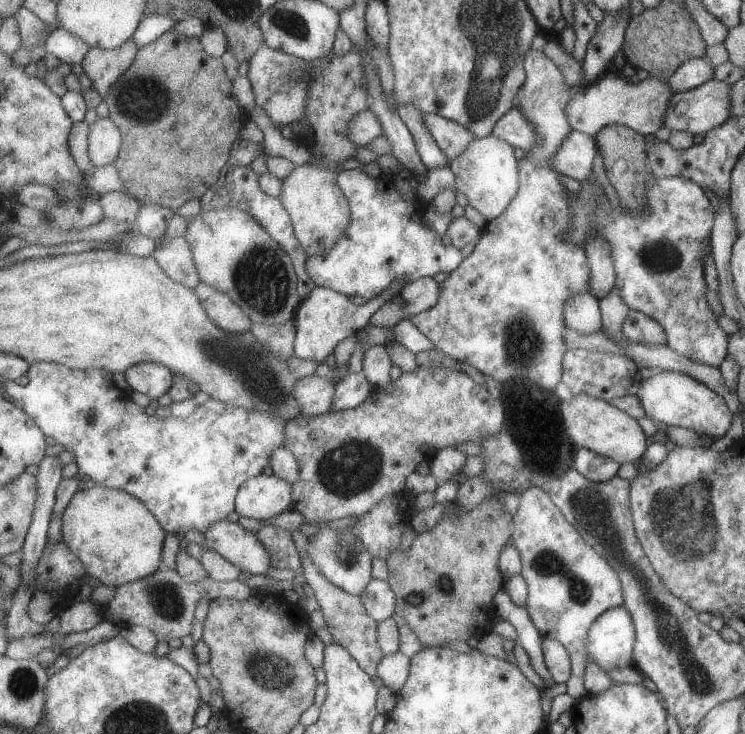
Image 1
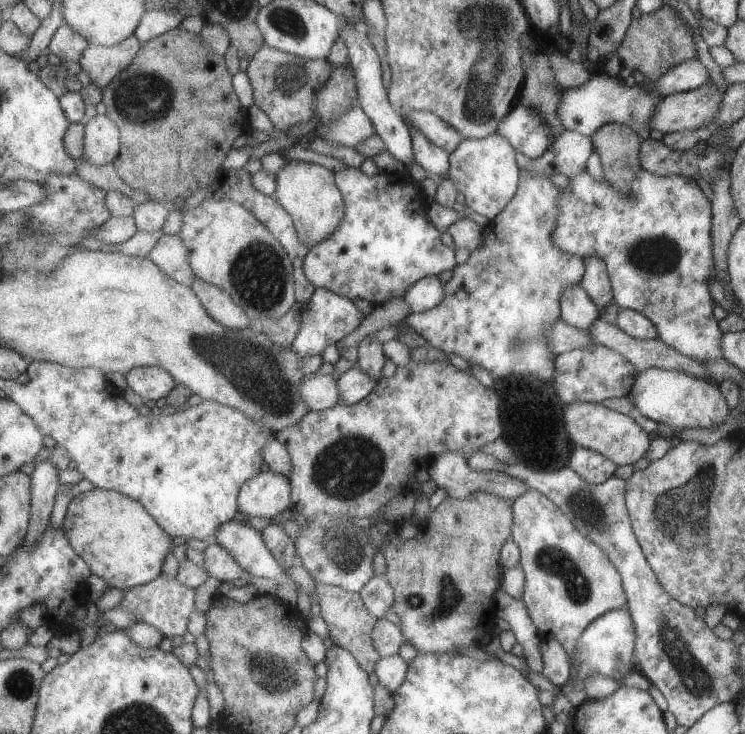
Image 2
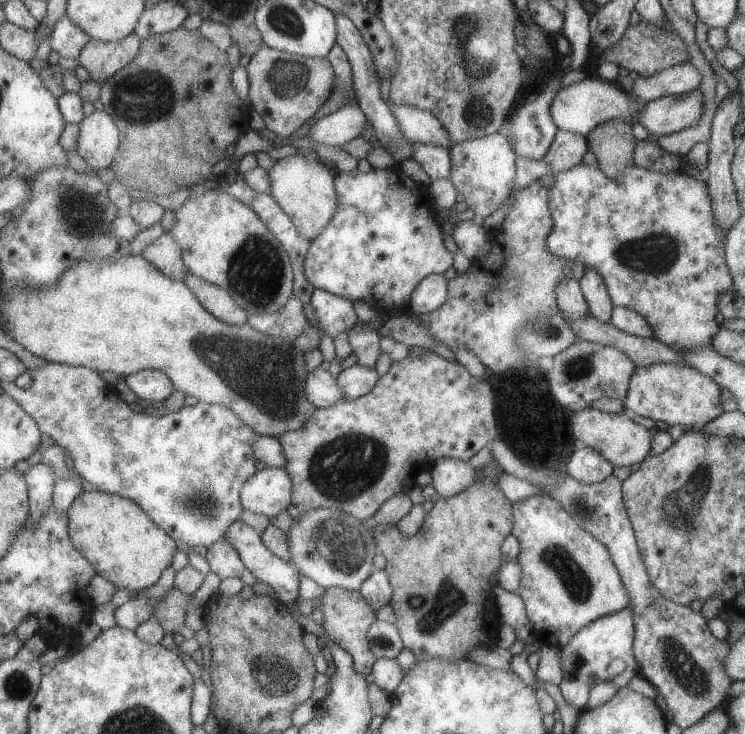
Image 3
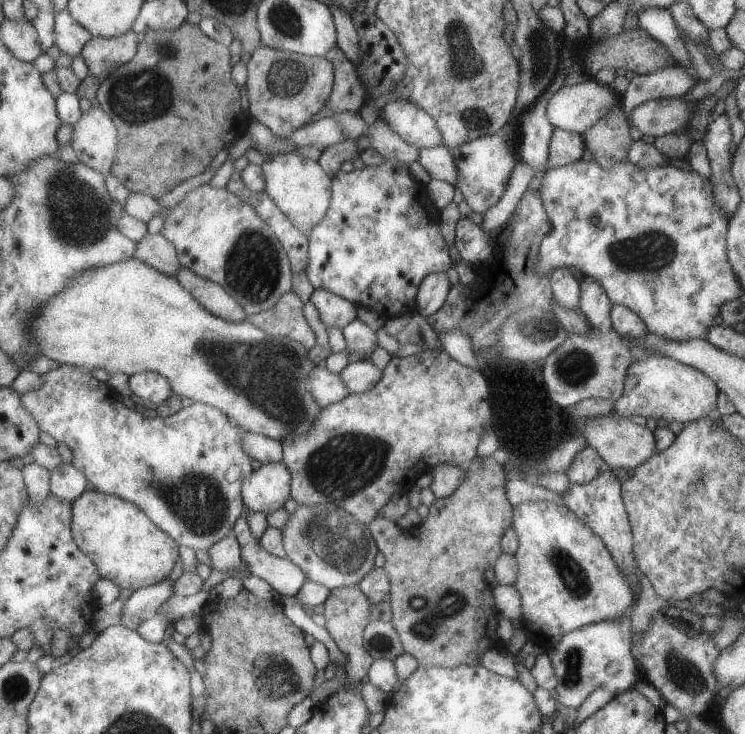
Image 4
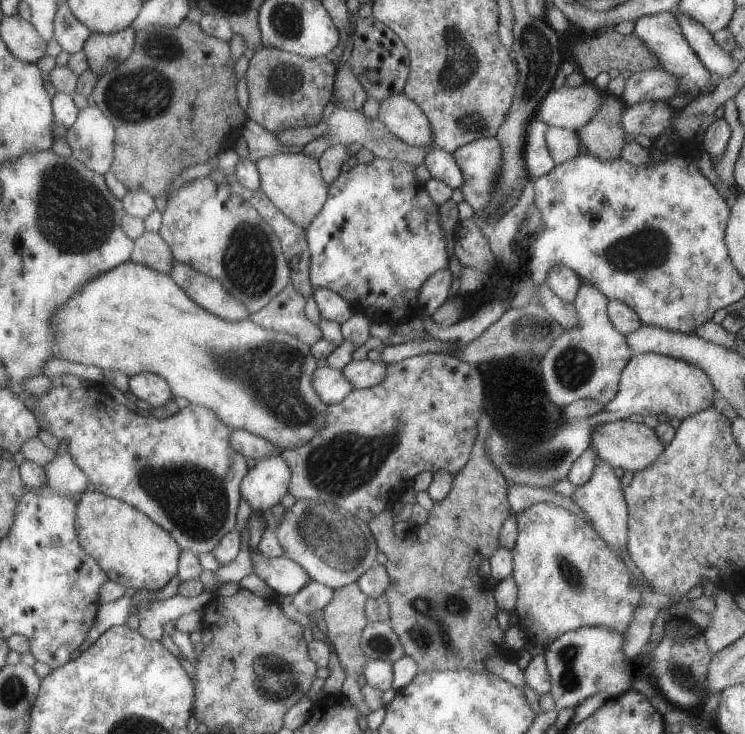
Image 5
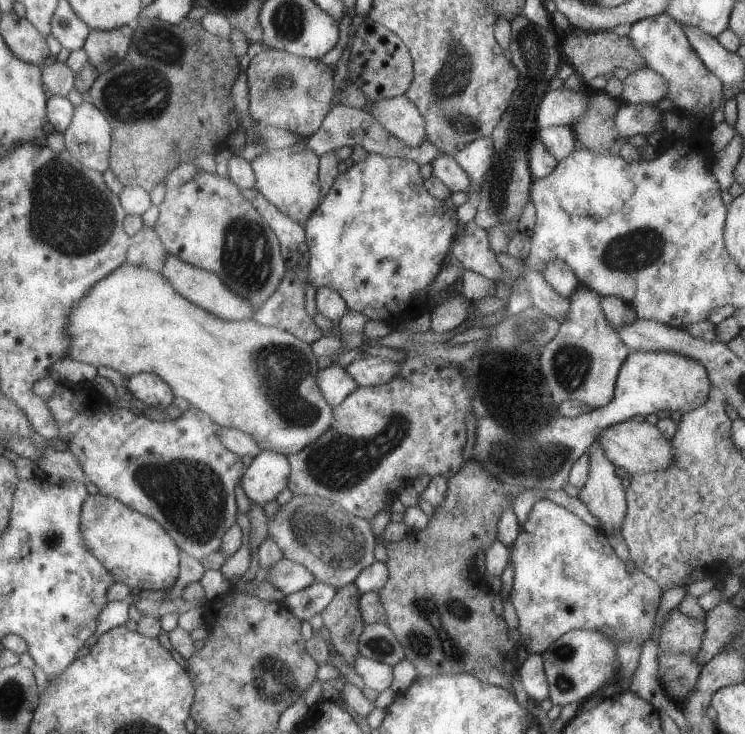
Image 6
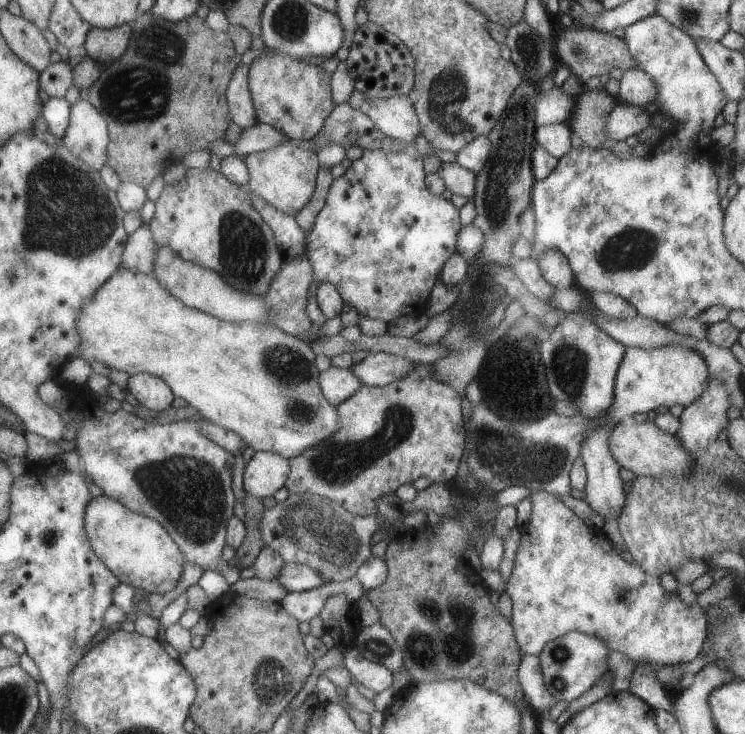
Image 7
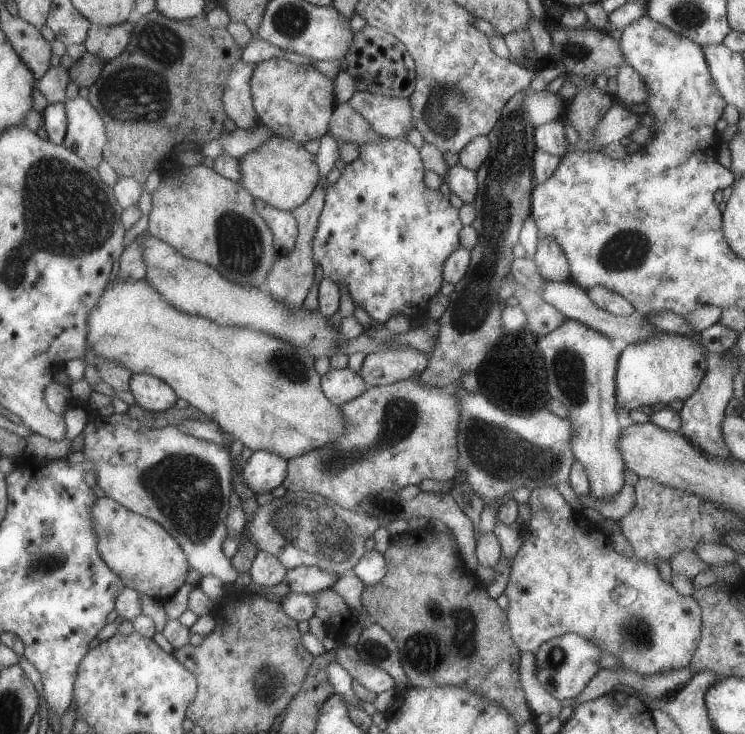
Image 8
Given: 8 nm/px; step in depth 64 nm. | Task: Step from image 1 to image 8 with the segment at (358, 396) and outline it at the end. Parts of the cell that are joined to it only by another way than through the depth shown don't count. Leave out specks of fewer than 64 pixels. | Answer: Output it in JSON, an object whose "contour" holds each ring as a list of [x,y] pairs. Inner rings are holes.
{"contour":[[[404,346],[366,355],[359,373],[368,387],[381,387],[420,374],[427,362],[422,351]]]}

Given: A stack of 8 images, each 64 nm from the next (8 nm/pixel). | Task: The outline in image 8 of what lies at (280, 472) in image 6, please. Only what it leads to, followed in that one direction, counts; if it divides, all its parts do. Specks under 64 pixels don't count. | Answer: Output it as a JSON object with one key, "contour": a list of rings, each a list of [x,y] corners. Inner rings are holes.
{"contour":[[[254,451],[242,470],[245,484],[254,494],[271,492],[282,485],[287,477],[289,461],[277,454]]]}

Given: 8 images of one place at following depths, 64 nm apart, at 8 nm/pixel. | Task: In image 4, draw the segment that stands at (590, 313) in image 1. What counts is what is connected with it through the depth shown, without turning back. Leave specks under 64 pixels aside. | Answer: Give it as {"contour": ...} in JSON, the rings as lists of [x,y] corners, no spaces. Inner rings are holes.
{"contour":[[[568,268],[554,269],[550,274],[554,300],[564,308],[580,311],[581,279],[577,279]]]}

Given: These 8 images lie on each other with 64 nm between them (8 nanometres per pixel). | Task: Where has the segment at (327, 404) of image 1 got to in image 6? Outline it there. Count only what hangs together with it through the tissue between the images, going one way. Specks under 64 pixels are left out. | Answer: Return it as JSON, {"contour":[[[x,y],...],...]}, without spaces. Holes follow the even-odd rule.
{"contour":[[[332,364],[319,369],[315,379],[320,392],[331,407],[342,404],[344,399],[359,387],[340,365]]]}

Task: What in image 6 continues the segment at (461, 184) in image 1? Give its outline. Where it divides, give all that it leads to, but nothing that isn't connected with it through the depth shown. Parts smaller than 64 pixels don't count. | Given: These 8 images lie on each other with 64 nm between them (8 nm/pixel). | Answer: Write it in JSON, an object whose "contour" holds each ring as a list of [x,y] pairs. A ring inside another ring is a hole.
{"contour":[[[491,138],[476,139],[453,156],[456,162],[464,169],[470,179],[468,197],[475,202],[481,191],[486,173],[492,168],[495,155],[495,144]]]}

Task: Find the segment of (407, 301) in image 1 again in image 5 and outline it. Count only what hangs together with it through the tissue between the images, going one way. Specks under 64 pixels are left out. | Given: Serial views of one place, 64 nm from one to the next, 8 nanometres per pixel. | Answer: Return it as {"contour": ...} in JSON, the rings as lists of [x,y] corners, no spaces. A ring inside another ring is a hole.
{"contour":[[[442,269],[430,275],[419,290],[419,301],[424,314],[434,314],[450,297],[452,272]]]}

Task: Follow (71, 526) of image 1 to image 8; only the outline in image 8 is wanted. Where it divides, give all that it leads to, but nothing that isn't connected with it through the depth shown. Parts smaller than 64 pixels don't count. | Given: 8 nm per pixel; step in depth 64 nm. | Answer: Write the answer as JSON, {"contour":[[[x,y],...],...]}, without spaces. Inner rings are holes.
{"contour":[[[108,496],[94,501],[91,517],[98,552],[124,586],[152,596],[156,601],[168,600],[179,591],[191,566],[186,553],[162,525],[128,510]]]}

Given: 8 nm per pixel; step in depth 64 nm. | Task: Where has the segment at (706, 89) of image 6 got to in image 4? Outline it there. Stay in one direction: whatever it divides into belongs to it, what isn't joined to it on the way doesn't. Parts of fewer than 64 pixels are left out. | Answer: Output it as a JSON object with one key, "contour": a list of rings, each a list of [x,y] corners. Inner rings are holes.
{"contour":[[[648,7],[638,14],[639,27],[649,34],[649,37],[661,42],[667,51],[677,60],[677,65],[686,67],[700,81],[696,70],[693,68],[684,42],[680,38],[680,28],[667,8]]]}

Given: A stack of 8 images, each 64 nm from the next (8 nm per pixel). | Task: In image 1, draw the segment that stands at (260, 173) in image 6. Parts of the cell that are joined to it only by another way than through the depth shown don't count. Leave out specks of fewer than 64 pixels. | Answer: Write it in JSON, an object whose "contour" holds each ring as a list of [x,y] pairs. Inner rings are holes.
{"contour":[[[314,164],[296,165],[292,173],[283,179],[279,198],[290,215],[296,238],[307,258],[322,255],[336,246],[352,220],[349,200],[338,186],[337,176]]]}

